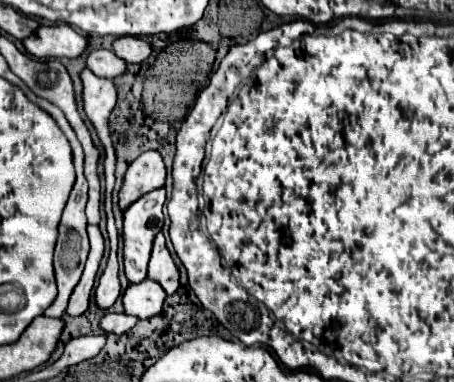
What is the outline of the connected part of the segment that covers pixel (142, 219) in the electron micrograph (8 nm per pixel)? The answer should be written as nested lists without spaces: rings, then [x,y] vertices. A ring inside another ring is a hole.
[[[160,187],[156,191],[150,191],[148,195],[140,197],[134,201],[126,211],[124,211],[124,229],[122,229],[122,239],[124,239],[124,273],[130,283],[140,283],[146,277],[148,269],[148,259],[152,251],[152,241],[156,233],[162,229],[162,207],[166,201],[166,189]]]

